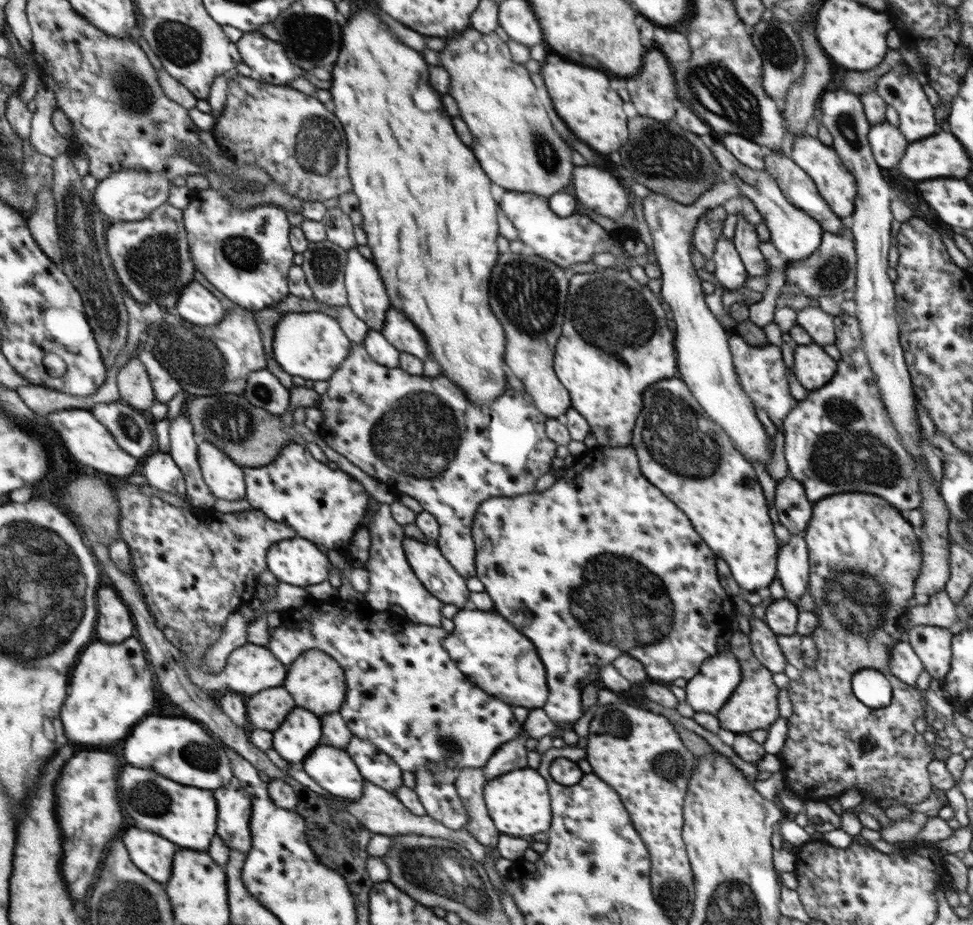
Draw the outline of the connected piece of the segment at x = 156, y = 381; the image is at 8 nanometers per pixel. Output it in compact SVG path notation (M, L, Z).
M141 350L138 358L145 363L148 369L153 389L156 393L156 401L166 404L170 402L178 392L181 391L181 384L173 377L167 366L162 366L154 353L150 350Z

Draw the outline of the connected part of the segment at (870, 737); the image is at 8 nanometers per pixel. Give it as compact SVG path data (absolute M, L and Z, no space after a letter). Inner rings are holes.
M836 494L836 496L828 496L826 500L820 500L820 502L813 503L813 514L812 520L810 520L810 524L808 524L807 529L802 533L803 537L805 538L808 550L810 552L809 554L809 593L815 598L815 604L816 604L816 610L813 610L813 613L816 613L816 616L819 618L819 626L817 626L814 629L814 632L810 634L810 636L814 639L815 645L817 646L816 650L818 650L817 653L817 659L815 662L815 668L810 668L808 671L801 671L800 672L800 681L791 681L789 682L789 687L787 688L788 696L790 702L793 704L794 712L790 718L788 718L788 735L786 736L786 742L784 742L784 747L782 748L779 758L782 760L782 771L784 771L785 775L785 788L794 793L795 796L800 798L802 802L807 803L810 801L820 801L824 800L829 797L839 797L843 792L846 792L846 790L859 790L864 796L864 798L871 798L875 802L884 803L889 802L888 807L884 805L884 809L890 808L890 807L900 807L904 806L905 808L908 808L908 810L912 811L912 808L914 808L913 804L916 804L917 802L926 800L928 798L928 795L934 790L934 786L931 783L930 775L928 765L930 764L930 761L934 759L934 753L937 753L935 751L935 747L932 744L927 744L926 740L924 740L924 736L922 733L918 733L916 731L916 728L914 727L914 723L916 722L916 719L920 719L925 716L925 700L923 699L922 691L920 691L917 687L912 687L908 684L902 683L902 680L899 680L896 678L896 676L893 676L890 673L890 667L889 667L889 658L891 657L891 648L898 642L898 641L906 641L908 640L908 630L912 627L909 622L907 622L907 610L910 608L910 605L908 604L908 601L914 596L914 585L917 580L917 576L920 570L920 567L922 566L923 556L921 553L921 543L917 534L917 530L914 529L912 524L902 516L900 516L900 512L892 506L892 504L888 504L886 500L882 500L882 498L878 498L878 496L870 496L870 494ZM865 668L873 668L876 670L879 670L881 674L884 674L886 676L886 679L890 682L891 688L892 688L892 699L890 702L890 705L885 708L880 709L872 709L868 708L868 706L865 706L858 698L855 698L855 695L853 694L852 690L852 677L854 677L854 674L856 672L859 672L859 670L865 669Z

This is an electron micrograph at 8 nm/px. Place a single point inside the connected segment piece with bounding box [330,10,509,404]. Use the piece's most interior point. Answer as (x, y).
(431, 222)

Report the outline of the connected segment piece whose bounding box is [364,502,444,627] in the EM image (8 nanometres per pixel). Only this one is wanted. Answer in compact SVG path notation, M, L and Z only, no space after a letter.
M378 502L377 508L372 523L366 526L371 536L369 559L364 566L369 572L370 580L369 591L364 594L367 609L369 612L388 610L391 604L397 604L404 609L405 617L410 622L440 627L443 616L441 606L444 603L425 589L409 565L403 549L403 540L406 537L403 526L394 520L390 505Z

